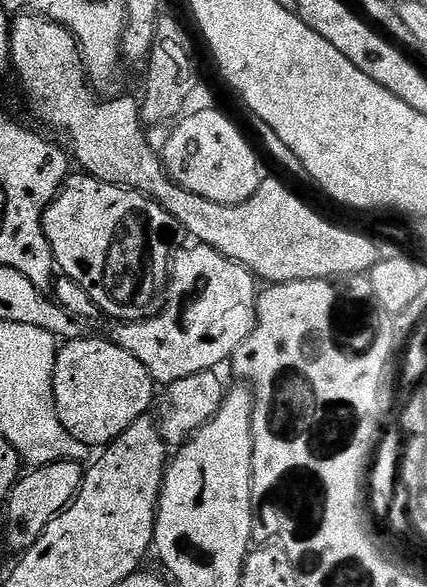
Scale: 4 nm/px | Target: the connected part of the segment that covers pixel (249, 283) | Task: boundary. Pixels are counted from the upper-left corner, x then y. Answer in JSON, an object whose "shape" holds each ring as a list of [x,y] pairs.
{"shape":[[[198,243],[192,244],[192,249],[180,248],[174,254],[173,260],[169,266],[169,280],[166,282],[167,302],[163,305],[163,310],[159,314],[148,316],[146,321],[125,321],[116,324],[115,330],[109,333],[110,340],[120,345],[125,351],[129,351],[129,355],[133,355],[137,359],[141,359],[141,363],[145,363],[145,371],[149,371],[149,375],[160,386],[166,387],[171,385],[177,379],[185,379],[185,375],[197,375],[197,371],[205,371],[206,369],[218,370],[219,364],[226,362],[236,351],[237,347],[241,347],[241,343],[250,335],[251,329],[255,326],[255,299],[257,296],[257,278],[243,265],[238,265],[235,261],[230,261],[225,255],[218,253],[216,249],[210,249],[207,245]]]}

